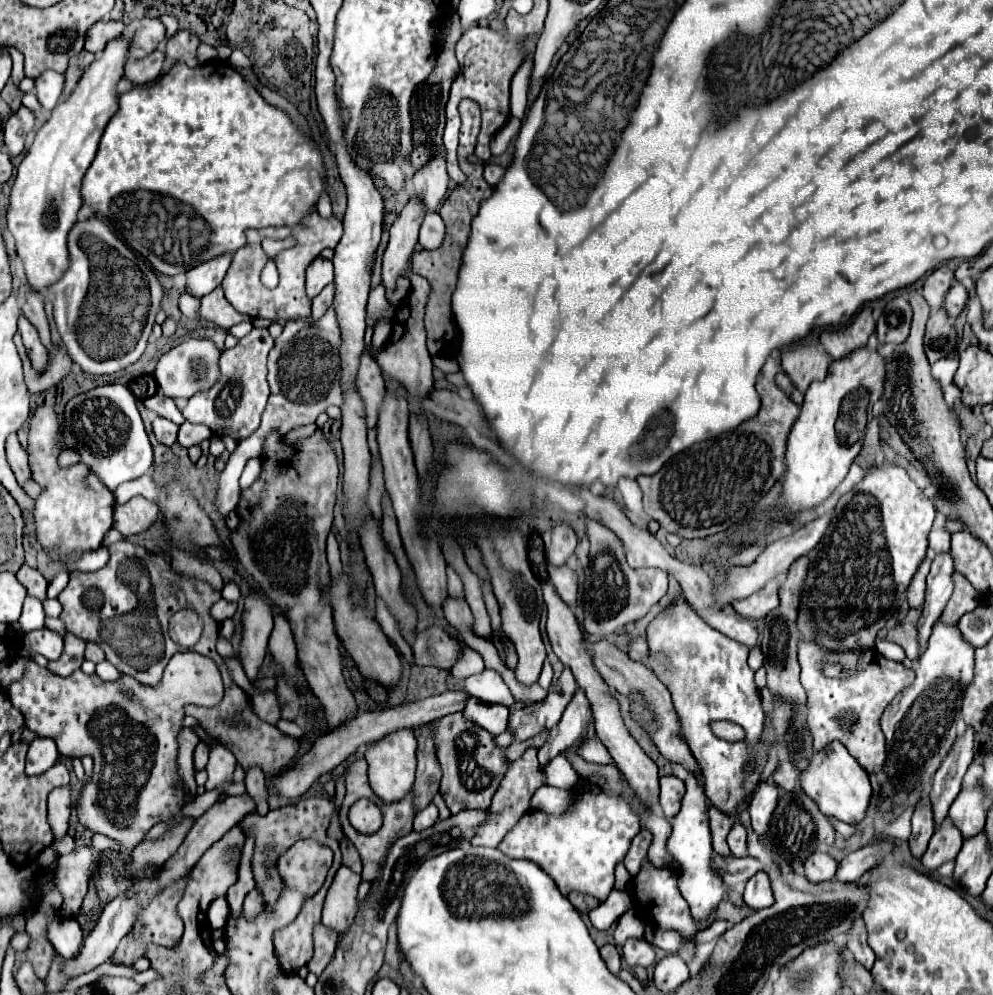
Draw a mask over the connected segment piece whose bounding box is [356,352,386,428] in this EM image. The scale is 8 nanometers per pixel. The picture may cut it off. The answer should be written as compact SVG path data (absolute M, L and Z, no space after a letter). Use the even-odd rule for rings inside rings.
M366 352L360 358L356 386L358 386L358 392L364 400L364 404L366 404L368 428L372 428L372 426L376 426L378 408L382 408L382 396L386 394L386 388L384 388L384 378L382 378L382 372L380 372L376 360L370 358Z

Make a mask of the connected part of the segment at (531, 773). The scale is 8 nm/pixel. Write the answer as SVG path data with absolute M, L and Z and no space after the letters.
M528 748L524 752L522 758L518 758L506 772L506 776L502 778L502 784L498 786L494 798L492 798L492 804L490 804L490 810L492 810L492 816L488 822L484 822L478 830L478 834L472 838L472 846L488 846L488 848L496 848L502 838L506 836L506 832L520 820L522 814L528 812L530 808L530 798L532 794L544 786L546 778L540 766L538 766L538 758L536 758L536 748Z

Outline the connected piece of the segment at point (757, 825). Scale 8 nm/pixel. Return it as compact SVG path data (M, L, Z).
M762 782L758 784L752 804L748 808L752 818L752 830L762 838L770 830L770 820L774 814L774 808L778 804L778 786Z

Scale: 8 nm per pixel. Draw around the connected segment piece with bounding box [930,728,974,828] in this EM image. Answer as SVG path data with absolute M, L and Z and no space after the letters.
M968 728L964 736L956 740L946 760L934 774L934 784L930 790L930 804L934 812L934 826L938 828L948 816L948 808L960 792L960 782L974 758L974 730Z

